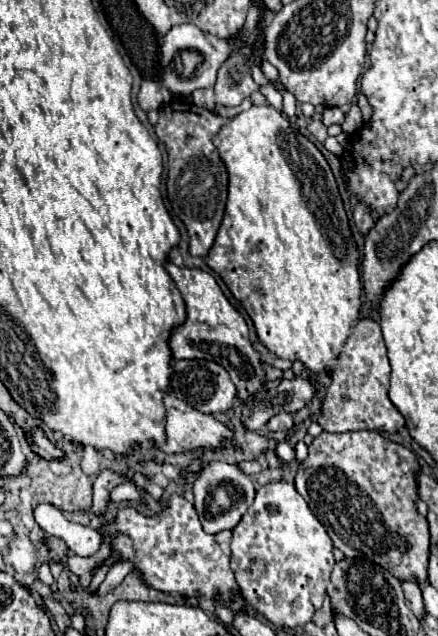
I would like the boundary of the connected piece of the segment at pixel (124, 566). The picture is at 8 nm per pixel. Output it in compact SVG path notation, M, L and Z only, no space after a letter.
M131 560L117 562L117 564L109 570L109 574L107 574L107 578L103 580L103 584L99 586L97 594L99 594L99 596L103 596L103 594L107 594L109 590L113 590L117 584L121 584L121 582L123 582L123 578L125 578L133 568L135 568L135 564L133 564Z

